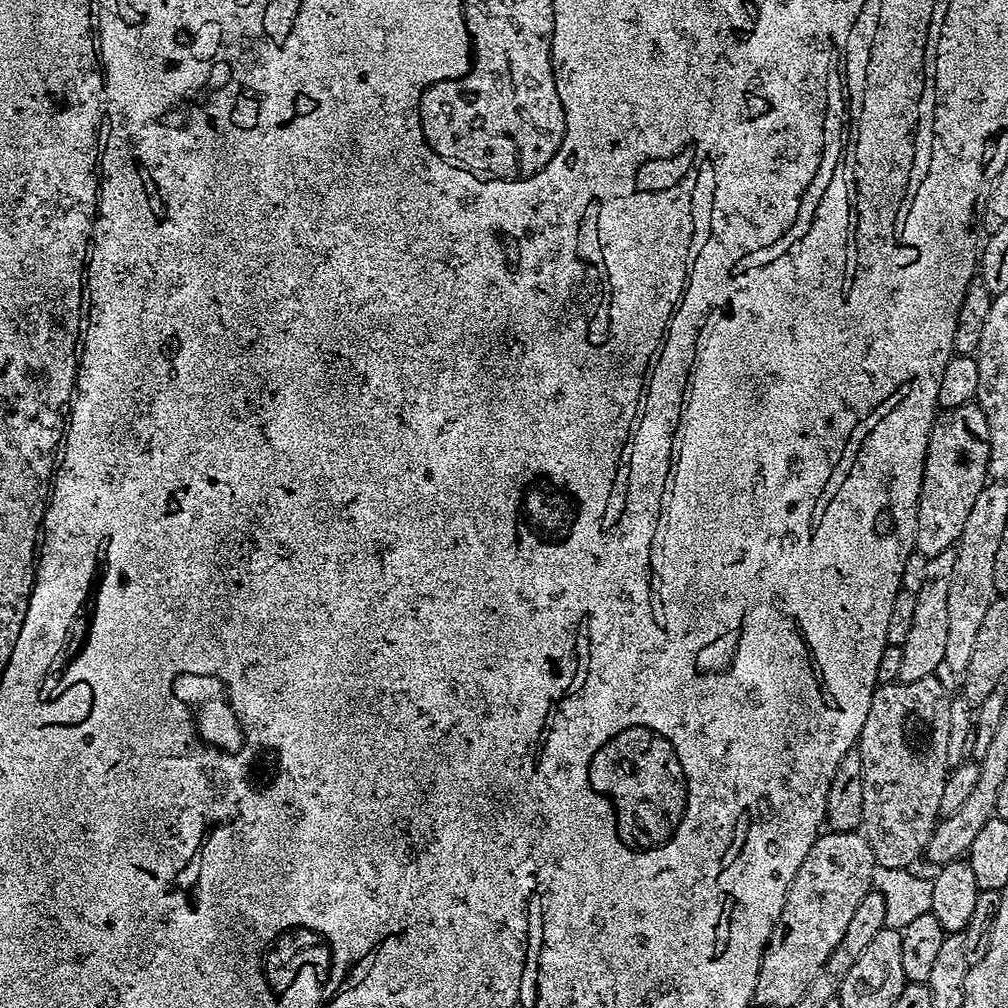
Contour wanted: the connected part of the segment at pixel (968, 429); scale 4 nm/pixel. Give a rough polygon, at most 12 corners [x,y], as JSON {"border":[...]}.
{"border":[[979,404],[937,415],[926,446],[915,551],[949,551],[985,484]]}

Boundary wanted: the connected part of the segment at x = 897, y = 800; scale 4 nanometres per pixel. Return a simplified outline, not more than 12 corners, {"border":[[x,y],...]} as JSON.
{"border":[[881,684],[858,751],[860,828],[911,869],[941,819],[953,697]]}

